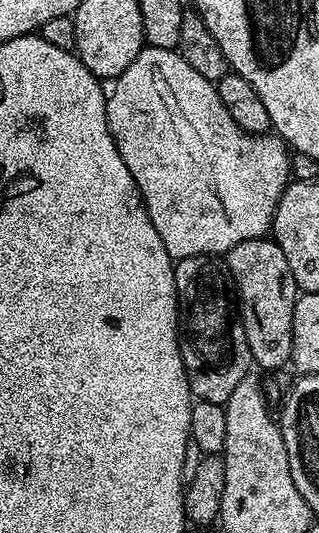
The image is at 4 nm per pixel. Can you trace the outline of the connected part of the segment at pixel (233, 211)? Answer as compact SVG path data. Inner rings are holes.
M145 45L134 64L111 86L107 95L108 127L172 259L195 254L224 256L234 244L269 233L278 200L290 181L290 150L283 138L272 132L251 134L242 129L226 112L214 83L194 72L176 50Z

